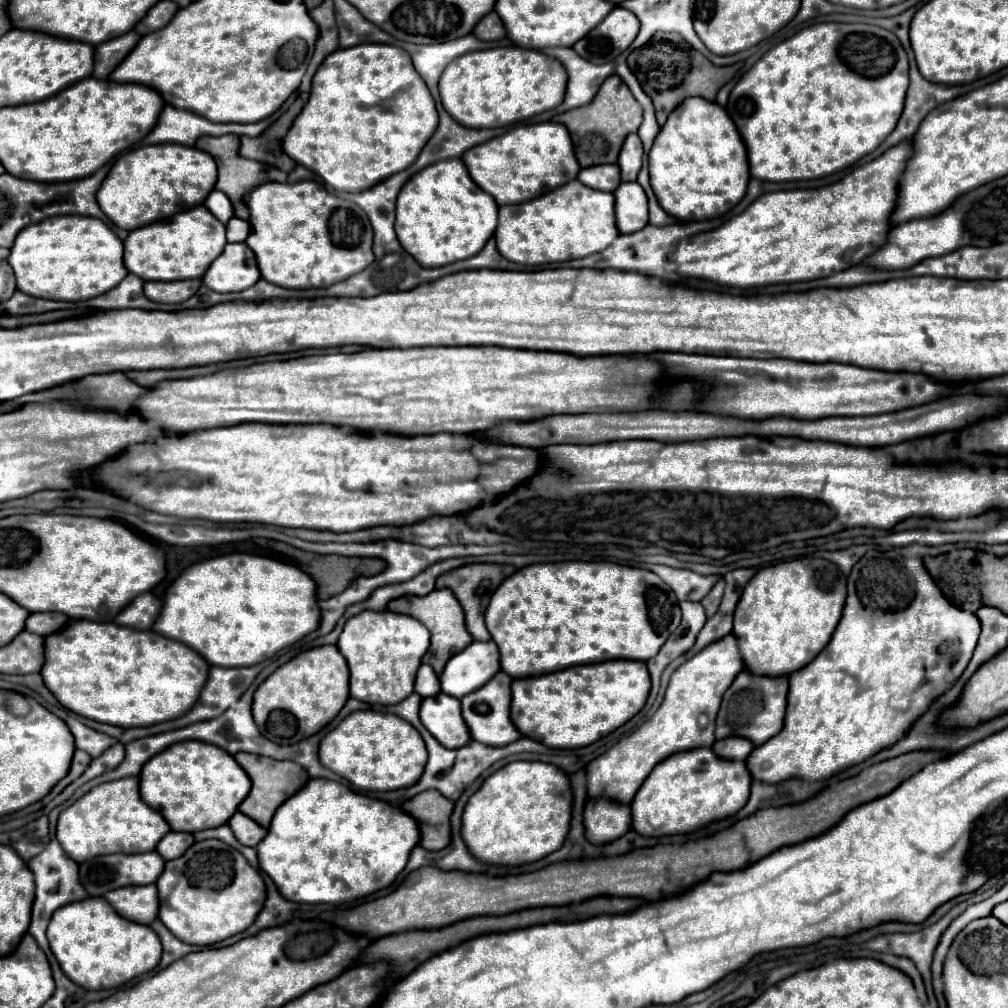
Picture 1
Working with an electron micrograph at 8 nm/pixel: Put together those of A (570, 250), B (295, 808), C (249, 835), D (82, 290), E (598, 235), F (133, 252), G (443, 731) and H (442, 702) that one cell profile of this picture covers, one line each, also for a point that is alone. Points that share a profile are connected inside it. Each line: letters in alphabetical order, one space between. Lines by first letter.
A E
B
C
D
F
G H

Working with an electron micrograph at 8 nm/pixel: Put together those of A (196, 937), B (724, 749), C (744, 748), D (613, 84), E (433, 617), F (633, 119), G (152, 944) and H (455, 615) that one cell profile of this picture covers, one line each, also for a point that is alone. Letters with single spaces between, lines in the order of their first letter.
A
B C
D F
E H
G

